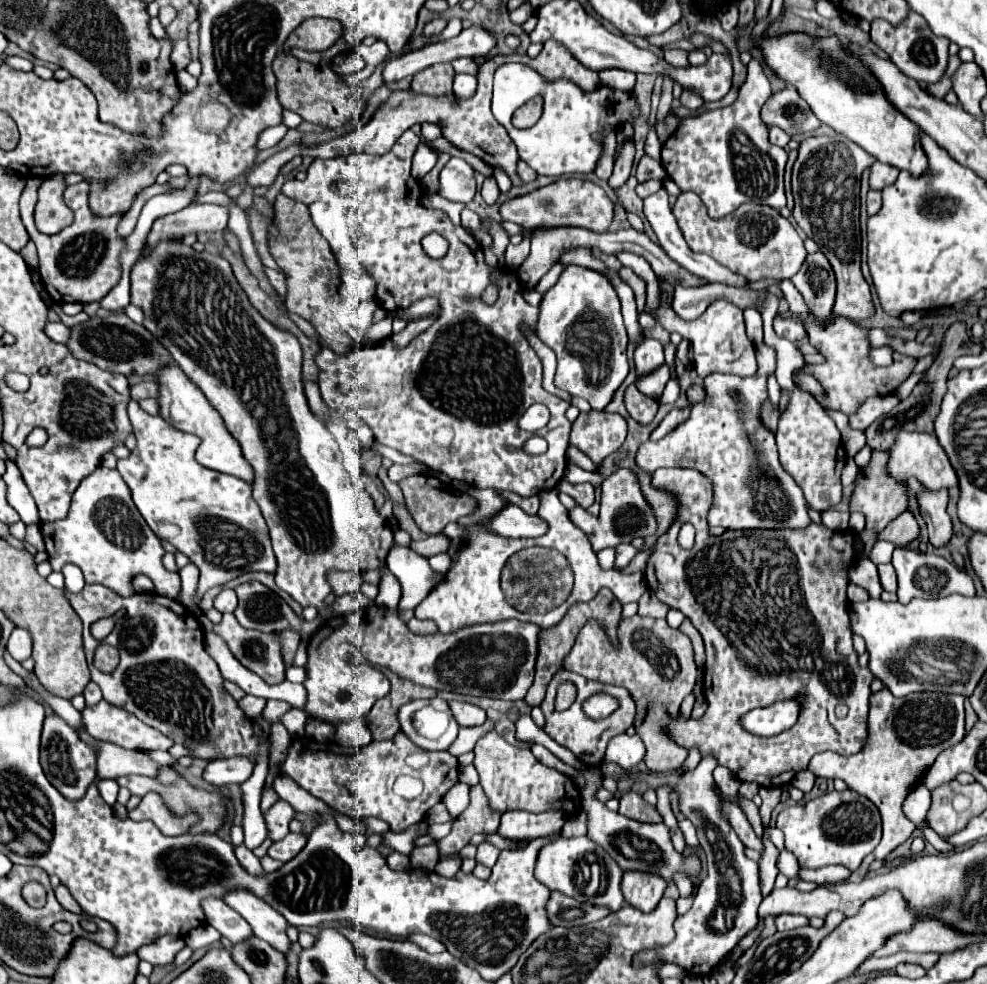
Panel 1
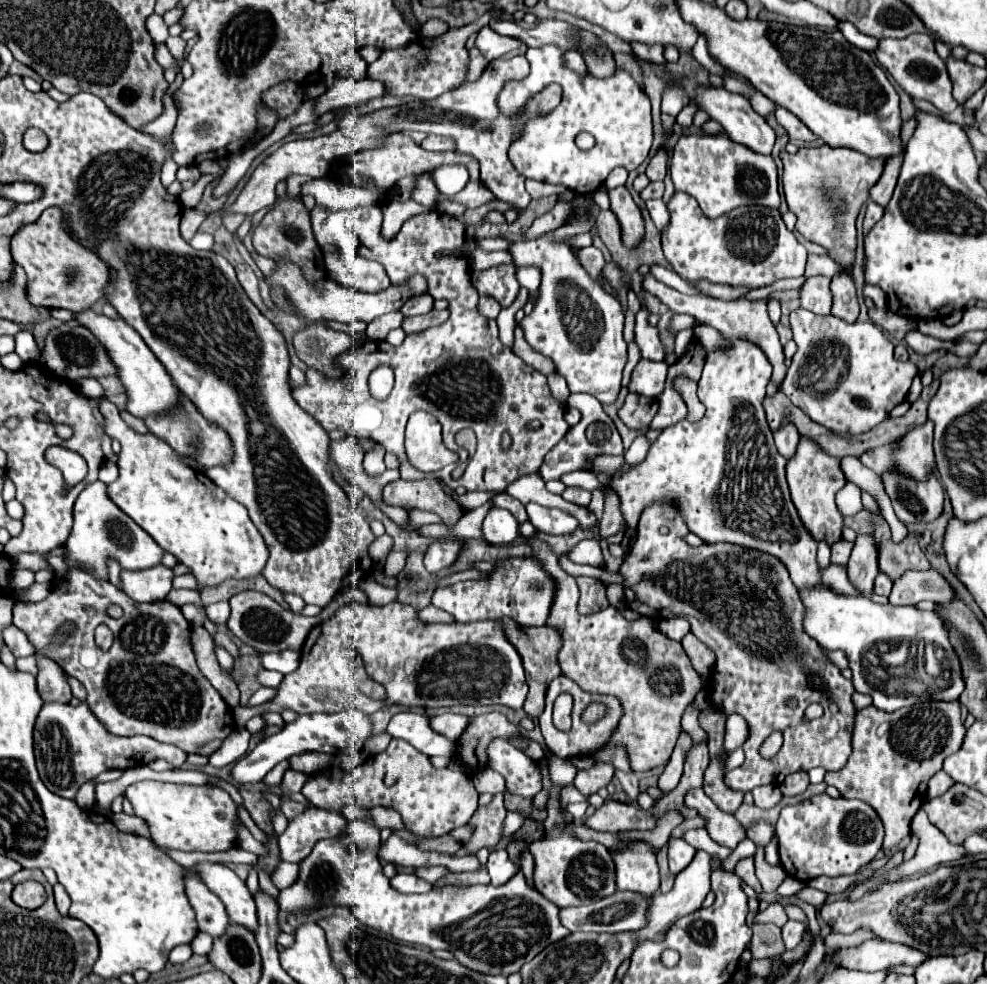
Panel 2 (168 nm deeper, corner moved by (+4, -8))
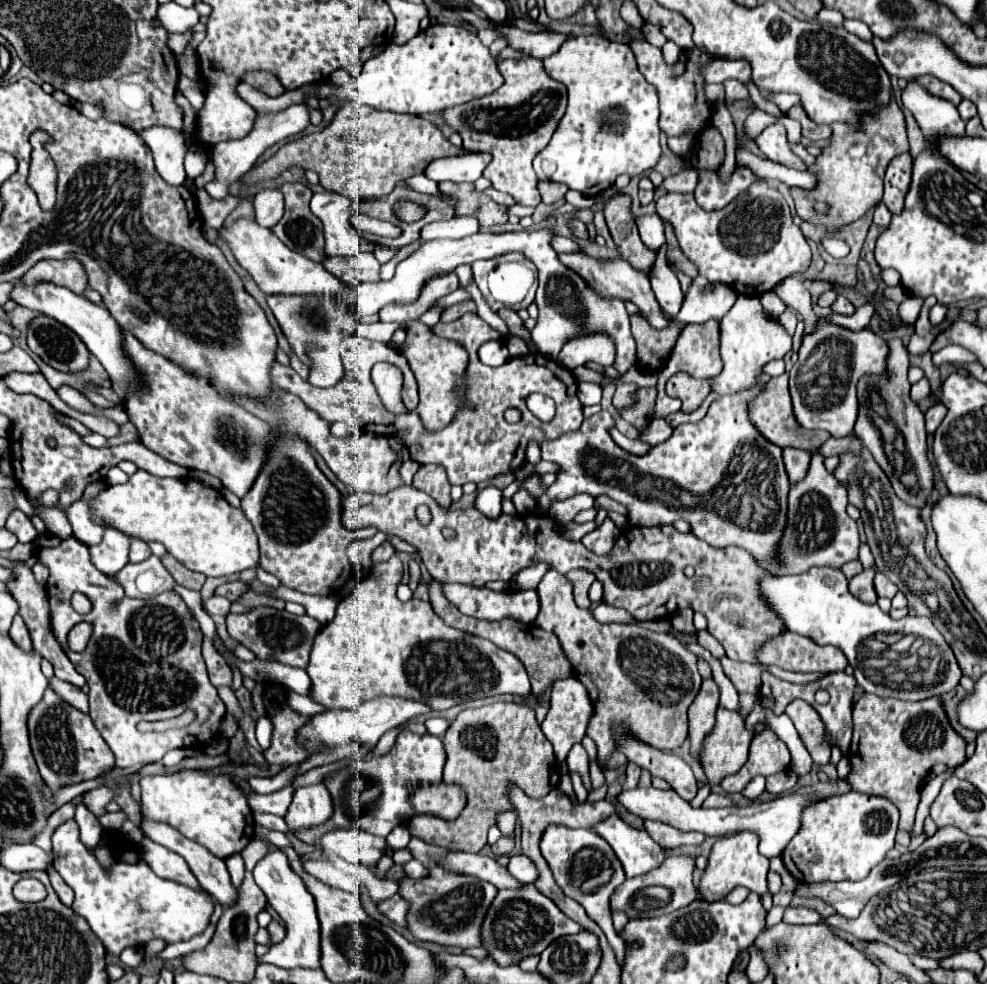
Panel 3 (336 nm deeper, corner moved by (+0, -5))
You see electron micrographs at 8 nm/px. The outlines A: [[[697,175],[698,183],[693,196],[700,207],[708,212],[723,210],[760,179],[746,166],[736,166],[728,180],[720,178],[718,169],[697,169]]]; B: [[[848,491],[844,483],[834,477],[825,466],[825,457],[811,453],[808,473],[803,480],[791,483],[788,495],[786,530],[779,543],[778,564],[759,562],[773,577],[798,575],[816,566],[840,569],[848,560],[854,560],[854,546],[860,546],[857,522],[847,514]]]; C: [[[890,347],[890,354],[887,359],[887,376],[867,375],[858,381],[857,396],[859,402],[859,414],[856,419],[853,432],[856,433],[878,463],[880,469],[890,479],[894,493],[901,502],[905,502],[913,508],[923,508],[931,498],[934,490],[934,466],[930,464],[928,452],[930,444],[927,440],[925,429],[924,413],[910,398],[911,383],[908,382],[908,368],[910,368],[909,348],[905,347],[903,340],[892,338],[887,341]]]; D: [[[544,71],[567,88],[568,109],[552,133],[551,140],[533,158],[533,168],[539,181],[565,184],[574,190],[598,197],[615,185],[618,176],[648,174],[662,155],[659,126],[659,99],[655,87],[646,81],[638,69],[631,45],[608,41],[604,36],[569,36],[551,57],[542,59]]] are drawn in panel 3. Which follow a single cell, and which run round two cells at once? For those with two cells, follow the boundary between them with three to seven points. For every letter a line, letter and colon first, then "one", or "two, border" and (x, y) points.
A: one
B: one
C: one
D: one

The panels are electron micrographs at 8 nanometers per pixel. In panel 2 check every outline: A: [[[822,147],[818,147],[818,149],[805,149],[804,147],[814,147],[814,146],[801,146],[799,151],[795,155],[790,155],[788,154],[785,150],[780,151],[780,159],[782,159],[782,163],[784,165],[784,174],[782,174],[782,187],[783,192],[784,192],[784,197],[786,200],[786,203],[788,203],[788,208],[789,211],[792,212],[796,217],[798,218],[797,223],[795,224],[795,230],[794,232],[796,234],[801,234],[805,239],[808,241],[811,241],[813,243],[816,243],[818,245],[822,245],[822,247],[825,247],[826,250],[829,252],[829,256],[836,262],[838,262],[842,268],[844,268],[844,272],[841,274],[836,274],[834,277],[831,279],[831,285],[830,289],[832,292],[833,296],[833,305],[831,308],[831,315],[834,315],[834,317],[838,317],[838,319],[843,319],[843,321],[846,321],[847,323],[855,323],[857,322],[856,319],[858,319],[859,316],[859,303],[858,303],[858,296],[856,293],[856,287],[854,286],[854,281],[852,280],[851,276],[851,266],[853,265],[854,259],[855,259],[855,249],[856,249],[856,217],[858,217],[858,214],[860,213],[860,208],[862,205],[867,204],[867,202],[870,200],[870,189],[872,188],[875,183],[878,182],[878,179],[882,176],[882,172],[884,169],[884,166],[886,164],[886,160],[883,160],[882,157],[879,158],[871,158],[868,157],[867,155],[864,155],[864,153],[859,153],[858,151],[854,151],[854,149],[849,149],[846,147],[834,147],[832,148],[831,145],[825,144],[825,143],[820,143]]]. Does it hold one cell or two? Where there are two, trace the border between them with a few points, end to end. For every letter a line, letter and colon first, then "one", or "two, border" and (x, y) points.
A: one

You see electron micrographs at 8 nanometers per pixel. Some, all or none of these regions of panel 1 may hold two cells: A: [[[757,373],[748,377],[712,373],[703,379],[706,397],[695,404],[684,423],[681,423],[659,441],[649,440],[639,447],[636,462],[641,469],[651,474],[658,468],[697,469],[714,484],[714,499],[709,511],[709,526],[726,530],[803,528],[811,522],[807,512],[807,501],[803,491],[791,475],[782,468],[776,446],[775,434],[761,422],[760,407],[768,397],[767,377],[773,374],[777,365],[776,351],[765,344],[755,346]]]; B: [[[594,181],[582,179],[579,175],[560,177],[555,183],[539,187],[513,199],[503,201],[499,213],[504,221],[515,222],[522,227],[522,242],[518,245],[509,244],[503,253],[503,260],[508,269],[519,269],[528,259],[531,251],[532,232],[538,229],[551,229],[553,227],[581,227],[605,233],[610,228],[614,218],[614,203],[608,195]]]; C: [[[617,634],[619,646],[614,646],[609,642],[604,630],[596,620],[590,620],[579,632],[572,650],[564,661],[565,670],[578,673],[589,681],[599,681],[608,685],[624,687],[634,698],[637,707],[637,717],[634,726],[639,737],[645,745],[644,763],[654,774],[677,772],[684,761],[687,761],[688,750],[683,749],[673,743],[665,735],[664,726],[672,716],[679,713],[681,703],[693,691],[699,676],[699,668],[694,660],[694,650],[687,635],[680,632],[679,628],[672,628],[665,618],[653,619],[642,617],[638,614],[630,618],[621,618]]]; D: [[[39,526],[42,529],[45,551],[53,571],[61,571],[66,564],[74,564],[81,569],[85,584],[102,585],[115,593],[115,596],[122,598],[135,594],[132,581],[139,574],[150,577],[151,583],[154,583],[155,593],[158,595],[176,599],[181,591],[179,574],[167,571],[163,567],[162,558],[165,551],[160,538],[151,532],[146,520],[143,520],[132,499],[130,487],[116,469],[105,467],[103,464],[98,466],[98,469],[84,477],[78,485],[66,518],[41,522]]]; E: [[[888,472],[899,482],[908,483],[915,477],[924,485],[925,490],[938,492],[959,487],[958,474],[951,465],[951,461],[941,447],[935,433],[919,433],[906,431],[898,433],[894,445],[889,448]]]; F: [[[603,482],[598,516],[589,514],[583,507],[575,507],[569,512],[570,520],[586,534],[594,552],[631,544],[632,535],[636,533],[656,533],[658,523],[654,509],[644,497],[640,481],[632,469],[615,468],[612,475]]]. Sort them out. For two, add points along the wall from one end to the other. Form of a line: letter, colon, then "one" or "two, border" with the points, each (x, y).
A: one
B: one
C: one
D: one
E: one
F: one

